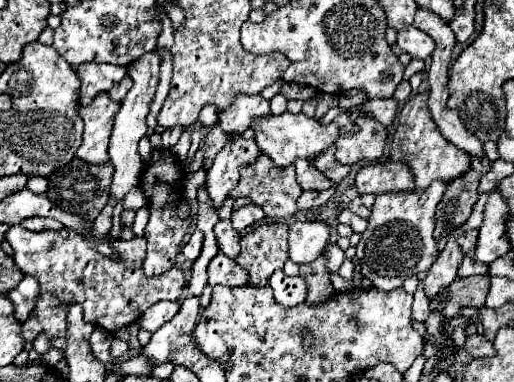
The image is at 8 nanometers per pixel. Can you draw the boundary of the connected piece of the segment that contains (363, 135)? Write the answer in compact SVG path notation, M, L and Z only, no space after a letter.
M361 115L355 119L357 131L335 141L335 159L343 165L353 165L359 159L379 159L387 143L387 129L377 119Z

